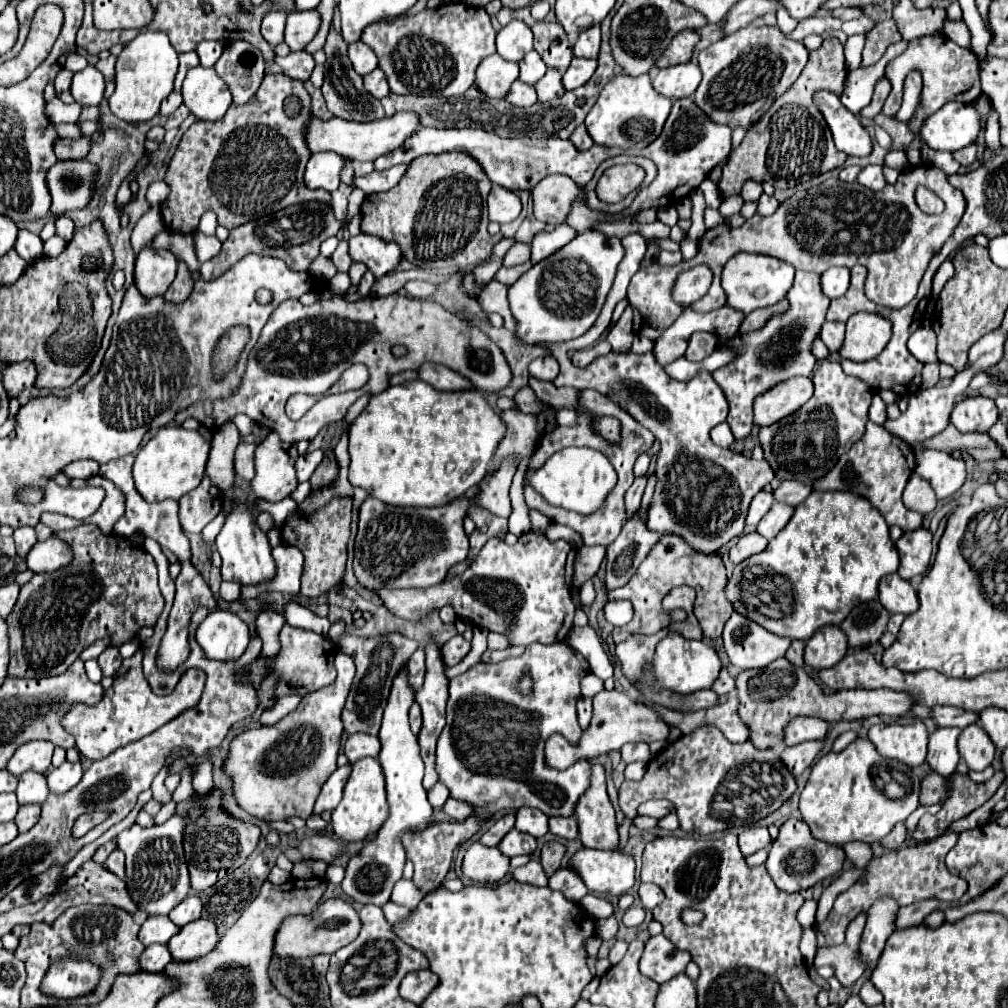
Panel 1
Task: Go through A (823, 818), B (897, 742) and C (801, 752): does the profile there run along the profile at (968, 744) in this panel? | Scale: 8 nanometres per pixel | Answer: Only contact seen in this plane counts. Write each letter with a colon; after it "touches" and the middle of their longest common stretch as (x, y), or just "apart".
A: apart
B: apart
C: apart

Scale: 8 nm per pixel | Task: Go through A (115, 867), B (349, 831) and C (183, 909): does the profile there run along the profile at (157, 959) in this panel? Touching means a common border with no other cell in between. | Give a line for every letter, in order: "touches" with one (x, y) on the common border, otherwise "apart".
A: apart
B: apart
C: apart

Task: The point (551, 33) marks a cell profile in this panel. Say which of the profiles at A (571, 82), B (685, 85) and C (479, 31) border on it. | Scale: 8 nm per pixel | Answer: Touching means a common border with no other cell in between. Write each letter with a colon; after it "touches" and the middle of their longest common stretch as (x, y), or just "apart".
A: touches (568, 65)
B: apart
C: apart

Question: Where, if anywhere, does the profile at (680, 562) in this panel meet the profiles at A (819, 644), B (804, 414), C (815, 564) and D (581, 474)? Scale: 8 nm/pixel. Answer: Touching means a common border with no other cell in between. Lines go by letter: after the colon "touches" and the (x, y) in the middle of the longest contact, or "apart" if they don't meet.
A: apart
B: apart
C: touches (726, 597)
D: apart

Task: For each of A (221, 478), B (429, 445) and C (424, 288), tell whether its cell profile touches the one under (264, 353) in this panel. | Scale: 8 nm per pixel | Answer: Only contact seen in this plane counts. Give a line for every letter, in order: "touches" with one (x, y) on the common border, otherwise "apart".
A: touches (222, 424)
B: touches (480, 390)
C: touches (415, 297)

